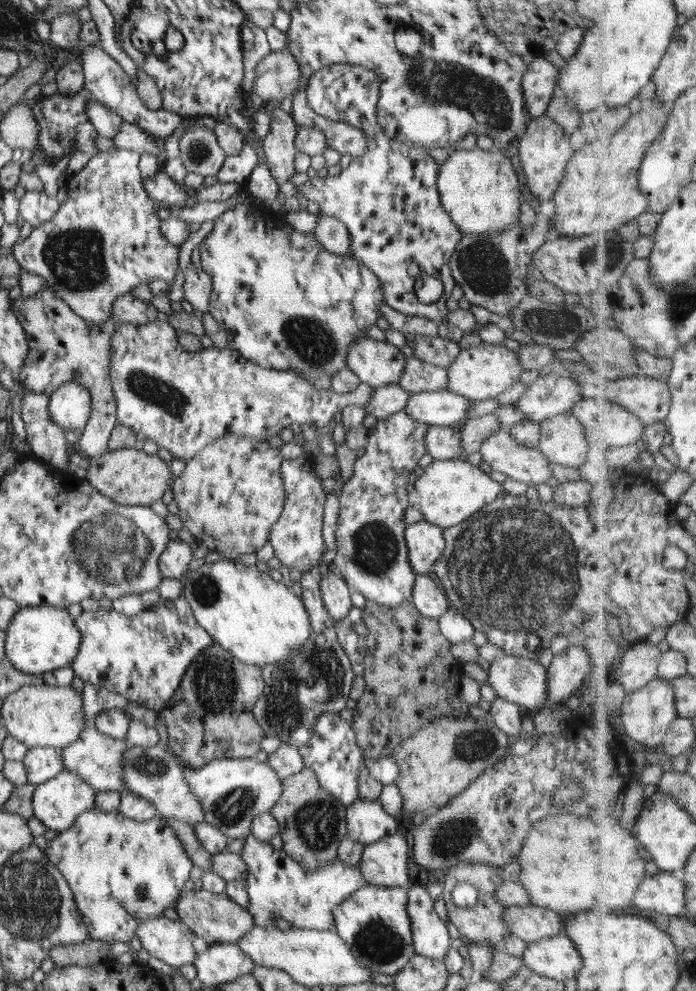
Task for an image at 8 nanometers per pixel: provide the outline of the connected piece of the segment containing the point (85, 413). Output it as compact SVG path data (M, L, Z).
M78 379L66 381L49 396L48 414L65 432L82 431L91 416L92 400Z

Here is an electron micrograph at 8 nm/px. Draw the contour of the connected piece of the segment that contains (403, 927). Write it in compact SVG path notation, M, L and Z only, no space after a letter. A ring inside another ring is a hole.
M365 885L334 908L334 929L372 975L401 971L415 956L412 929L407 914L407 887Z

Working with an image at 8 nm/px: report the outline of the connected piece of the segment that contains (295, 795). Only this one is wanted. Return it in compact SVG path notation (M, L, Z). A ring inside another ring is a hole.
M305 767L282 781L283 794L270 812L279 822L283 849L297 860L302 868L314 873L338 859L339 844L348 835L346 806L321 786L311 768Z

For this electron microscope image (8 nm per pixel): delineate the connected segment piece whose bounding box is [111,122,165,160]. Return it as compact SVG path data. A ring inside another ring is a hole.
M129 122L122 123L120 130L111 137L114 140L118 149L133 150L139 155L142 154L152 154L156 155L163 160L164 158L164 143L165 140L157 139L153 137L147 130L142 130L137 124L132 124Z

